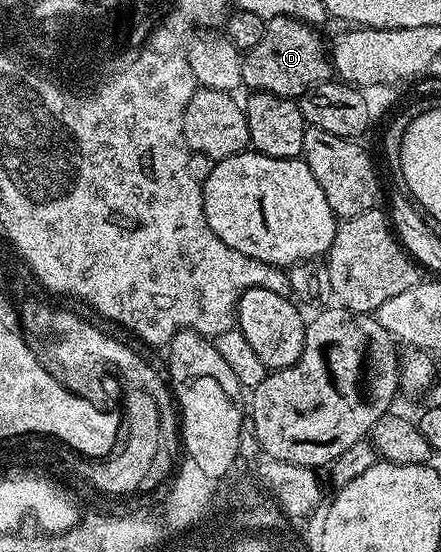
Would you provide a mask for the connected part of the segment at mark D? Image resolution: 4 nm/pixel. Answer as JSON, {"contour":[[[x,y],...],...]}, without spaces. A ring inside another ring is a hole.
{"contour":[[[273,18],[266,21],[263,40],[259,40],[259,44],[252,46],[244,55],[241,63],[242,83],[246,87],[249,85],[248,89],[253,92],[266,90],[268,94],[297,100],[308,90],[330,81],[335,71],[330,55],[327,53],[327,42],[324,42],[316,32],[318,31],[312,25],[303,23],[297,18]]]}

